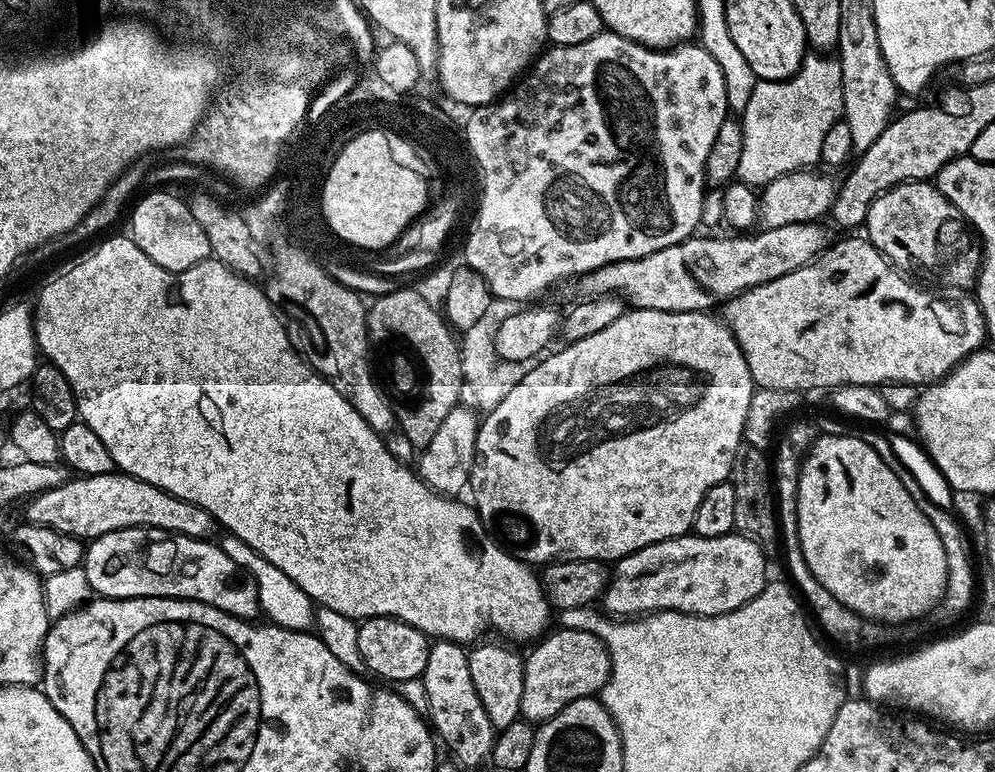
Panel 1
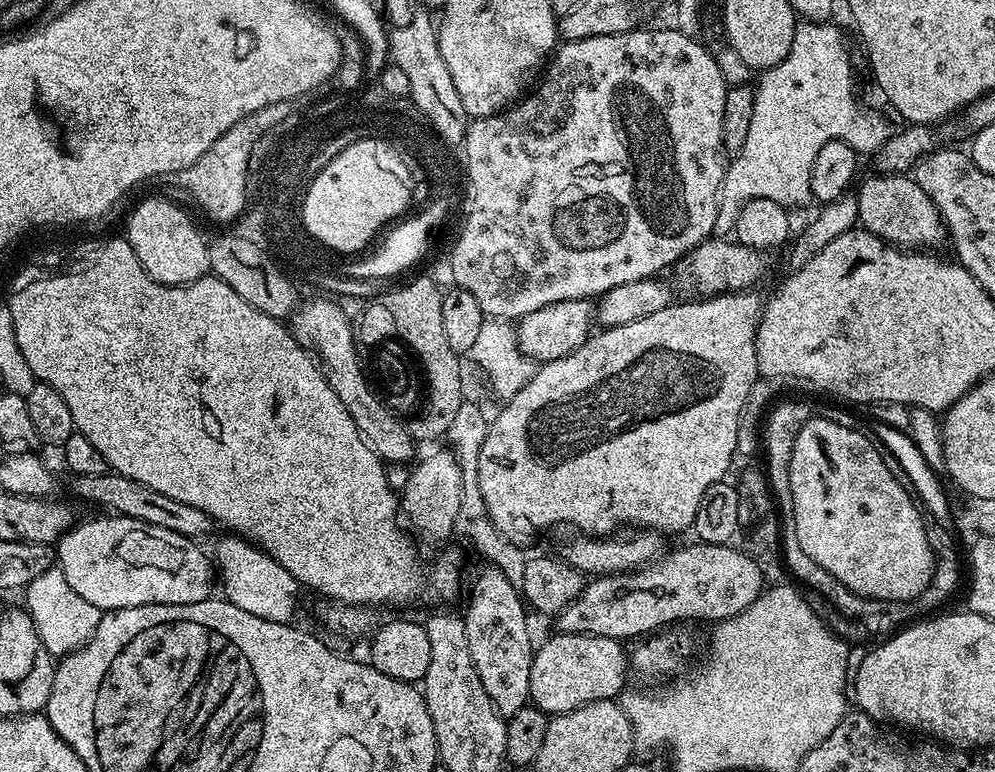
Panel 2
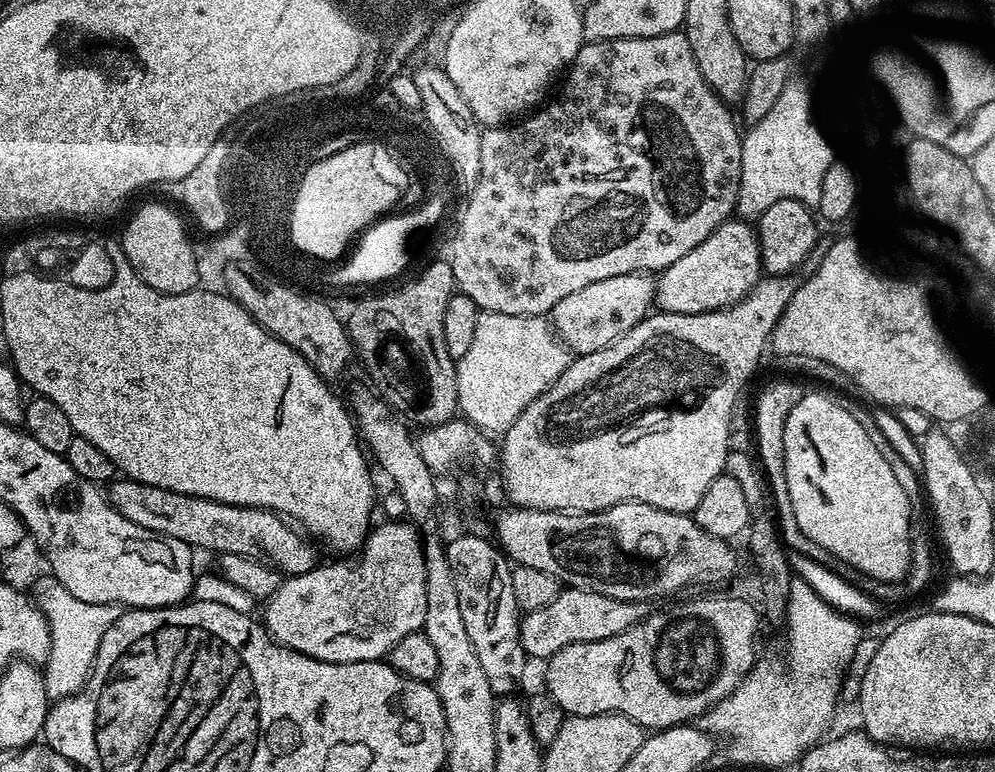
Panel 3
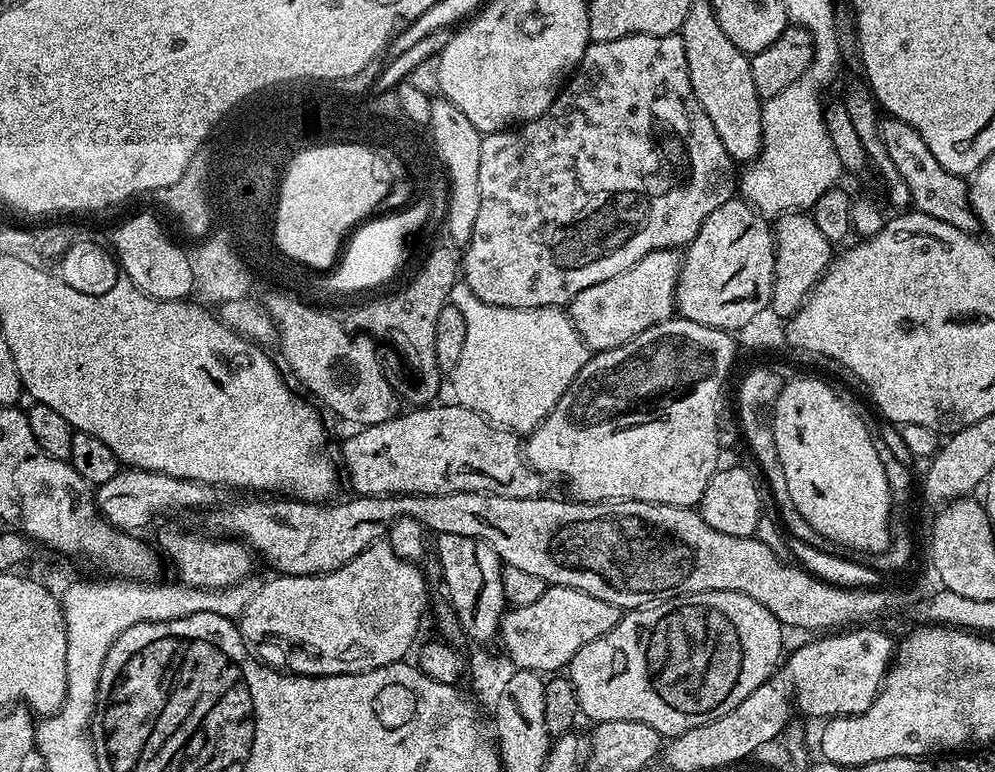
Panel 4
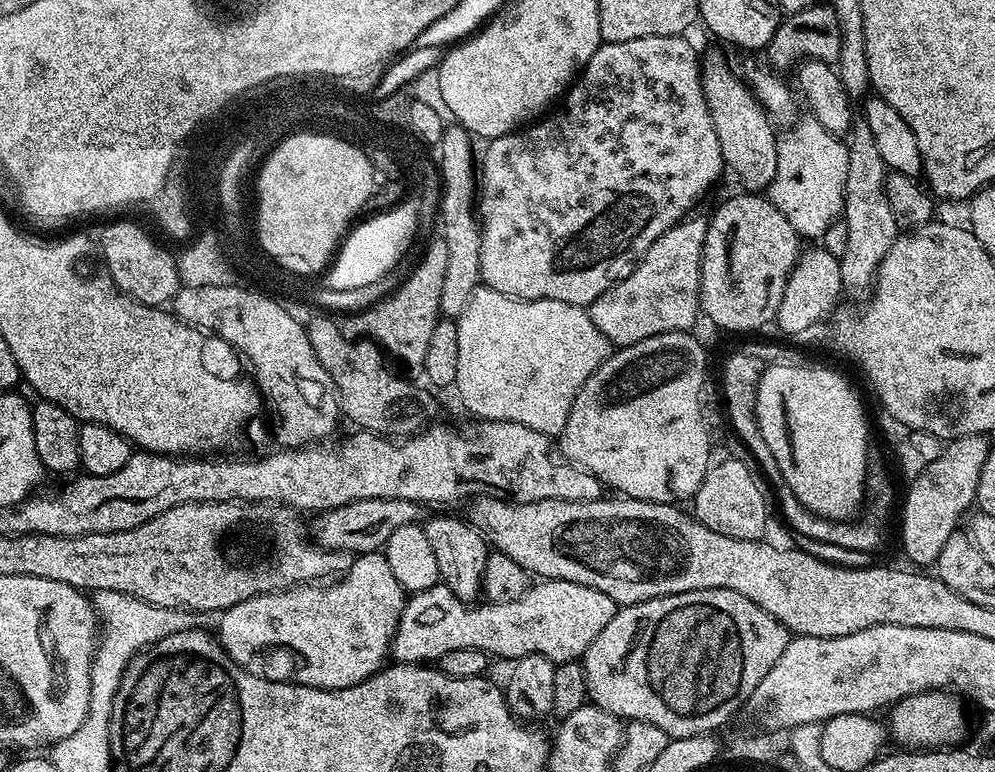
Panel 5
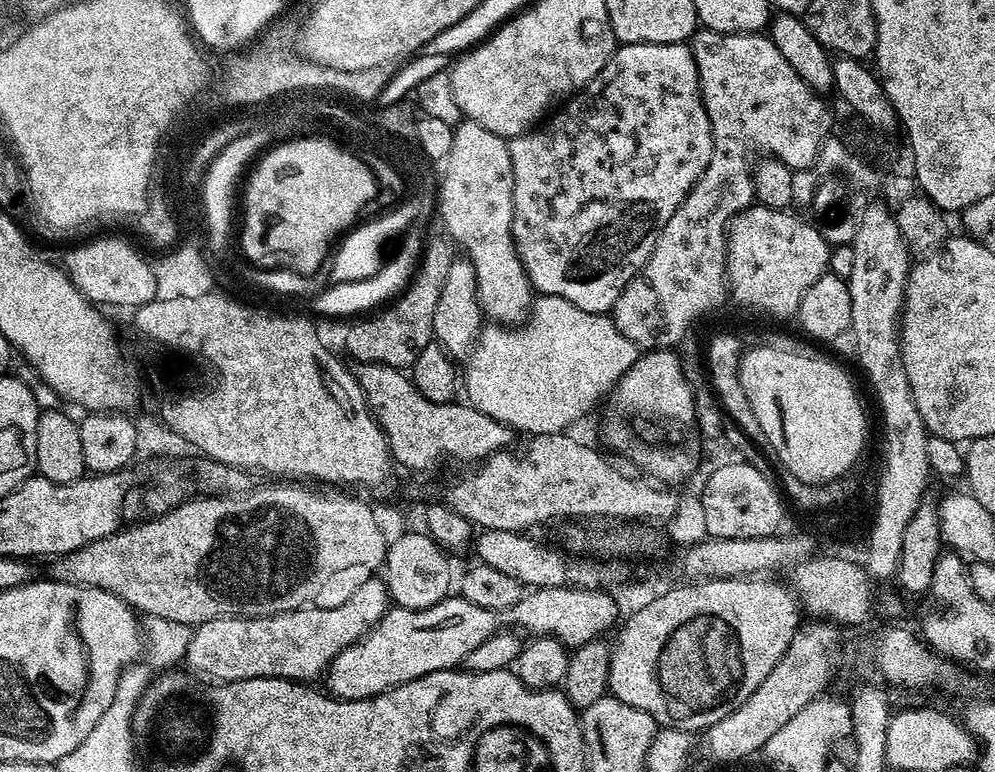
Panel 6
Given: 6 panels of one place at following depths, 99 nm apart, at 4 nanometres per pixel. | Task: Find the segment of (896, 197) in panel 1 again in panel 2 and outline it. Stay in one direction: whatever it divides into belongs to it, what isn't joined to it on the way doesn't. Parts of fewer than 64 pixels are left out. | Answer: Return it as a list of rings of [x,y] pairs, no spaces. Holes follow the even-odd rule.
[[[908,174],[875,175],[866,177],[864,181],[861,179],[859,181],[860,189],[858,189],[858,184],[854,192],[858,202],[859,223],[862,225],[863,231],[872,232],[879,240],[901,250],[932,250],[935,249],[932,248],[935,244],[940,244],[943,240],[945,243],[946,229],[940,211],[936,209],[934,202],[930,202],[926,190],[922,190],[922,186],[918,186],[915,178]]]

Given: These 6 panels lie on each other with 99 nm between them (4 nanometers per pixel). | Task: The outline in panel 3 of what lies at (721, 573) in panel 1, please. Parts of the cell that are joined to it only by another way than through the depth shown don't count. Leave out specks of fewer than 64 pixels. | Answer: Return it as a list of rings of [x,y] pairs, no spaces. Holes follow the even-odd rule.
[[[565,587],[556,595],[550,606],[527,613],[520,621],[520,642],[525,657],[532,656],[539,662],[558,654],[562,646],[574,642],[598,642],[602,638],[614,638],[622,630],[630,630],[642,618],[641,605],[635,600],[615,600],[606,594],[594,594],[590,590]]]

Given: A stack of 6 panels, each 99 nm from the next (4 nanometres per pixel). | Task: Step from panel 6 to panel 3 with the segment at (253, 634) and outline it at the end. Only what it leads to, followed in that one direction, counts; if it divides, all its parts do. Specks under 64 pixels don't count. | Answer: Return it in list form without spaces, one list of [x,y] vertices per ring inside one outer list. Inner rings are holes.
[[[403,519],[388,520],[371,529],[355,558],[340,558],[337,564],[324,564],[306,574],[288,576],[263,605],[262,623],[268,635],[283,648],[306,654],[331,664],[384,660],[406,634],[421,631],[426,618],[426,562],[424,542],[415,524]]]

